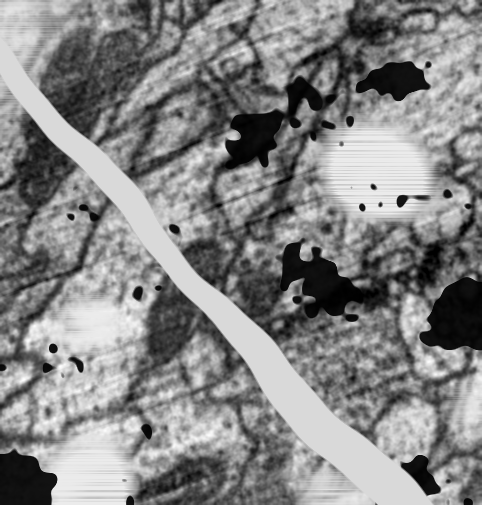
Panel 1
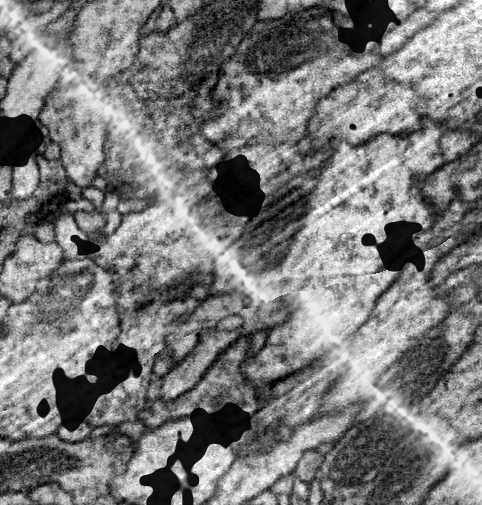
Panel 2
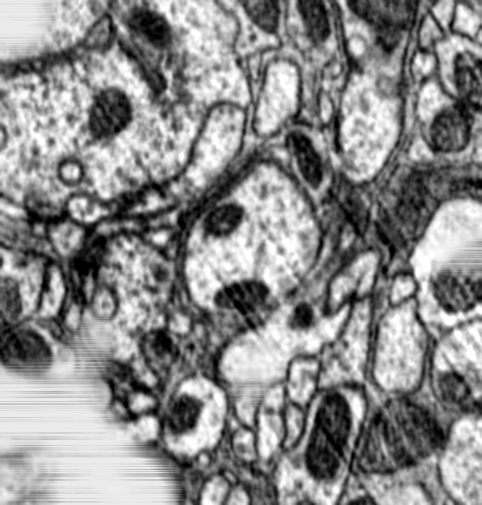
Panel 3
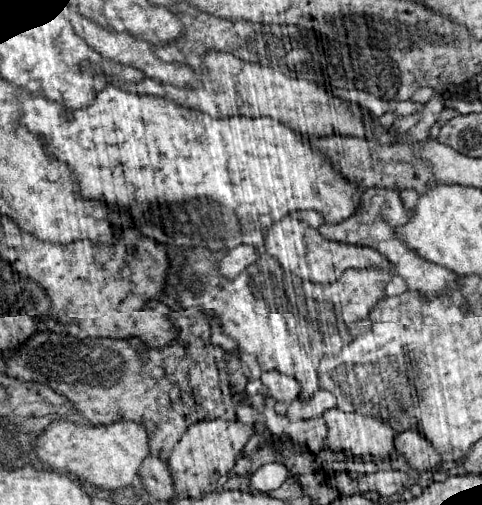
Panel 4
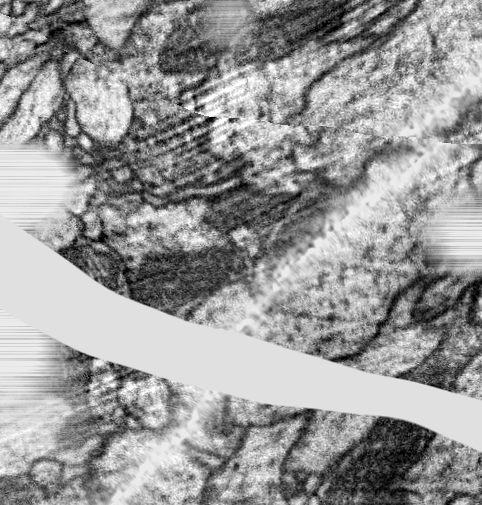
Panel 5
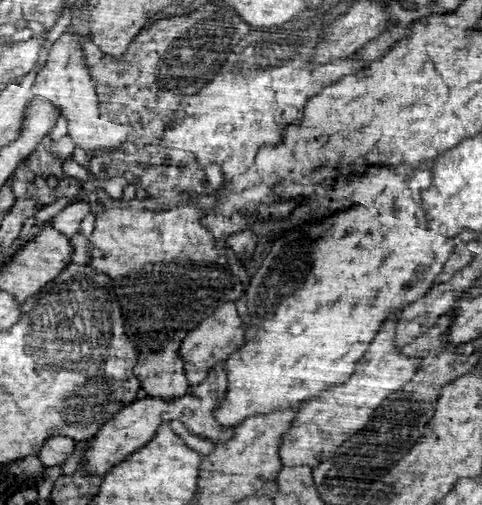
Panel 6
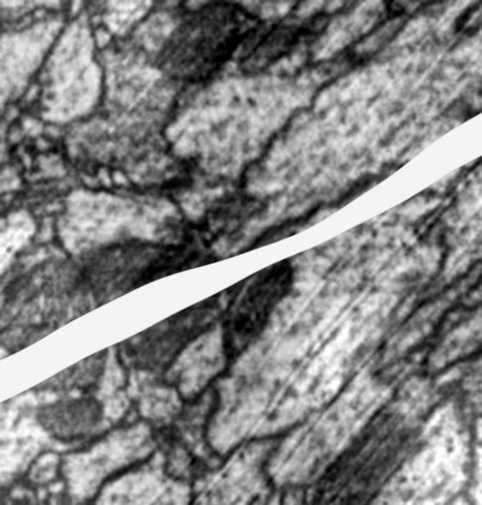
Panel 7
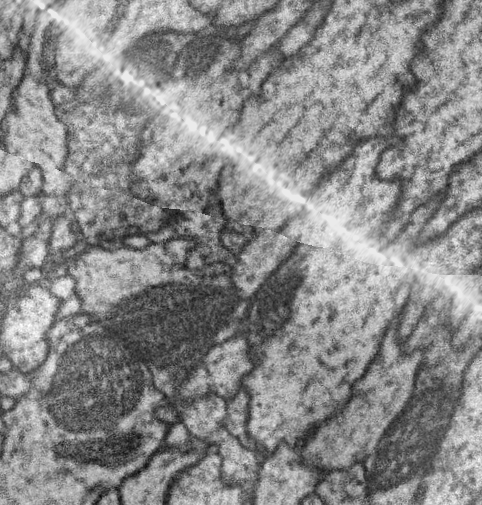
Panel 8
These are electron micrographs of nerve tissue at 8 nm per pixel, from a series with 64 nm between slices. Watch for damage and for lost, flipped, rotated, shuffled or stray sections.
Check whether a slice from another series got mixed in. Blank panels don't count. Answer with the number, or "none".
3

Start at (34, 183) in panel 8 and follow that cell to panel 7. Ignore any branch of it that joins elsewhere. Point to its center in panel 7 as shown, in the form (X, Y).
(32, 95)

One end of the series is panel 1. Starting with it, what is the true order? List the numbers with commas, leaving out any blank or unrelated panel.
1, 2, 4, 5, 6, 7, 8

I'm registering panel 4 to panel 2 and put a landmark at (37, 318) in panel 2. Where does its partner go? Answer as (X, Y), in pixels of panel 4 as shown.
(393, 397)

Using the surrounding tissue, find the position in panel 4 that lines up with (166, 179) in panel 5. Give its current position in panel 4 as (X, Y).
(229, 365)

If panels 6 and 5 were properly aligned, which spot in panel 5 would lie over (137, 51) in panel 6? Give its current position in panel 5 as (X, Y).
(136, 36)

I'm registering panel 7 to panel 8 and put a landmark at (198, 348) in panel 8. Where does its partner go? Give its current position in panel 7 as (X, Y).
(169, 343)

